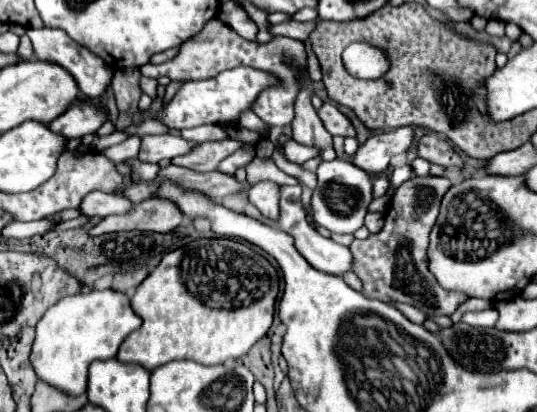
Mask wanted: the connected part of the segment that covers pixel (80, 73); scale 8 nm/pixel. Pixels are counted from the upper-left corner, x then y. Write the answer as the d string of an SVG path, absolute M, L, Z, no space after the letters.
M38 28L38 30L28 30L26 32L32 40L32 46L34 46L34 56L38 60L50 60L50 62L56 62L60 66L64 66L78 82L82 94L94 98L94 96L104 96L106 90L110 88L110 80L112 80L112 68L106 68L104 60L100 60L98 56L94 56L92 52L80 48L80 44L76 44L66 32L60 32L58 28Z

